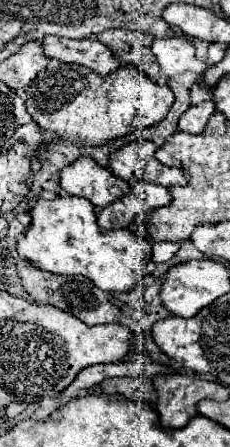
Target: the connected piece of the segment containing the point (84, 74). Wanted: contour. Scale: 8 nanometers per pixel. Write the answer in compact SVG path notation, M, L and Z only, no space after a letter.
M127 63L105 77L97 75L91 69L59 65L57 69L41 71L25 89L25 93L27 111L43 129L53 131L53 135L57 135L59 139L77 145L103 145L109 139L151 127L167 115L175 101L169 87L157 85L133 63Z

